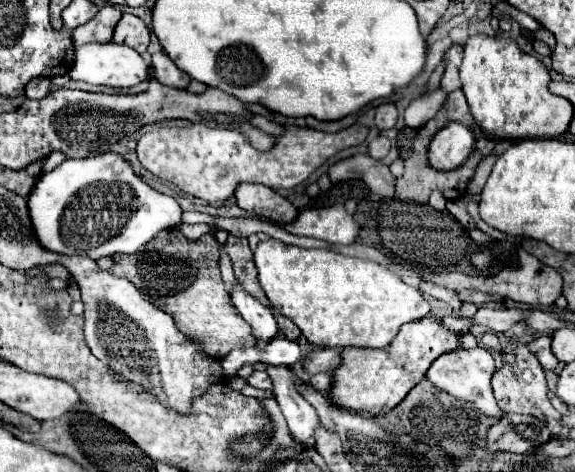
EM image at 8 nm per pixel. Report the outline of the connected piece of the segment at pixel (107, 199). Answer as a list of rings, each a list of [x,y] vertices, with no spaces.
[[[113,151],[83,159],[65,159],[53,171],[39,177],[27,201],[39,243],[63,255],[85,255],[89,259],[135,253],[163,229],[181,223],[179,203],[147,185],[133,167]]]

